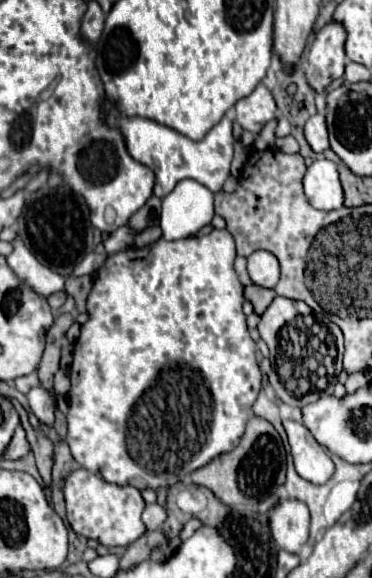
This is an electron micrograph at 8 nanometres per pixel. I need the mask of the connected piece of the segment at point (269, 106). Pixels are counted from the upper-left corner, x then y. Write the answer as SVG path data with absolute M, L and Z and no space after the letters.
M259 84L249 96L241 98L235 104L235 112L237 112L235 120L241 124L241 128L257 134L269 120L275 118L277 106L265 84Z

